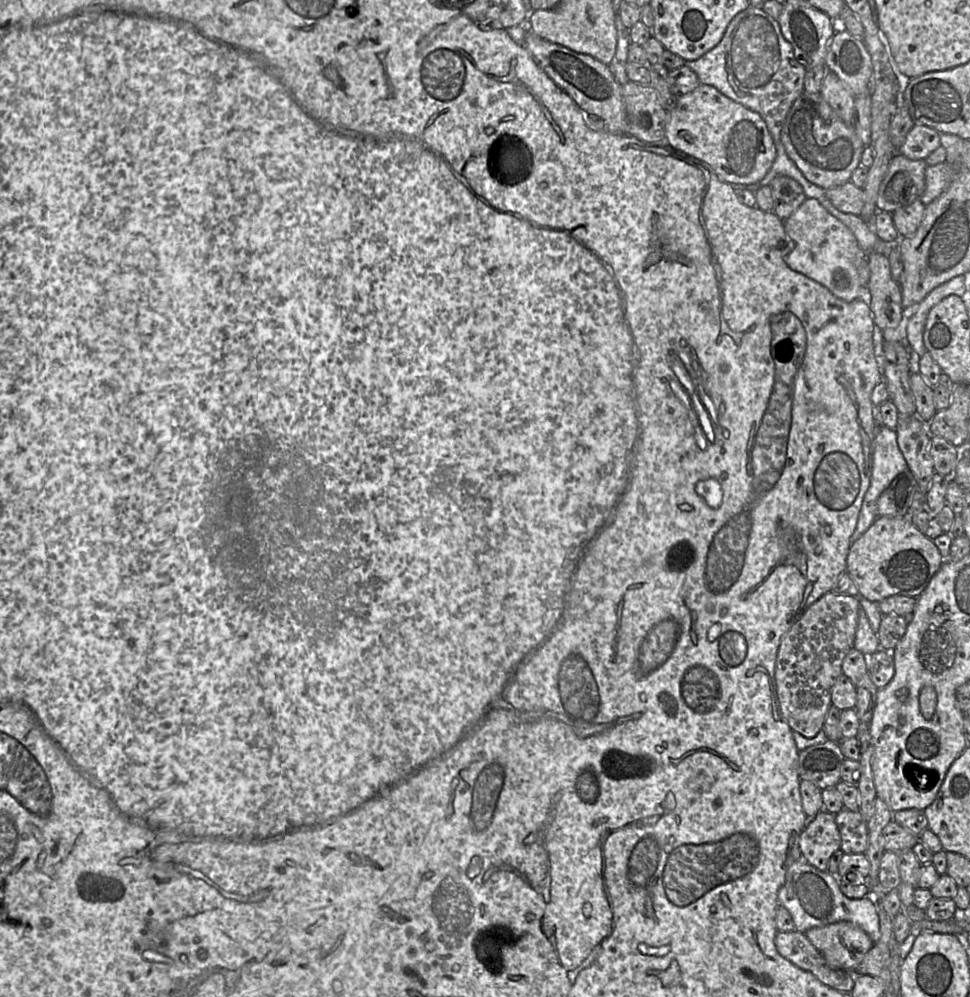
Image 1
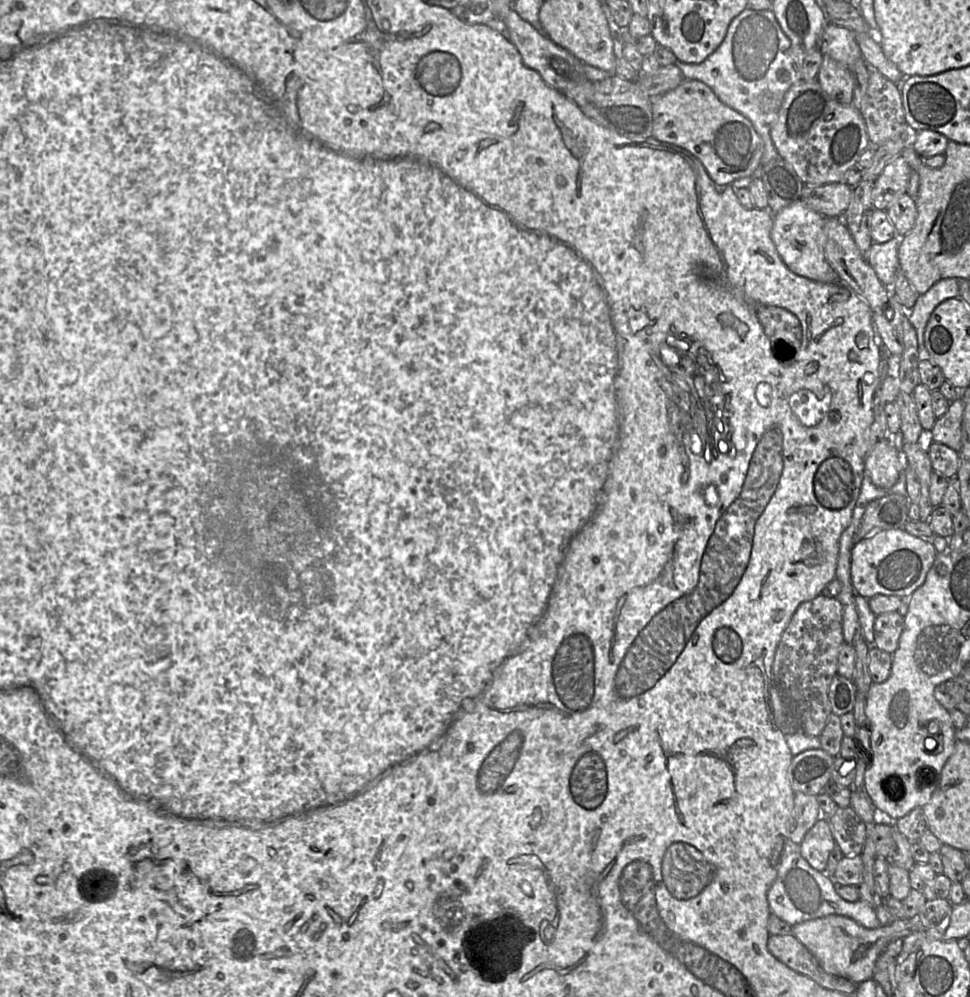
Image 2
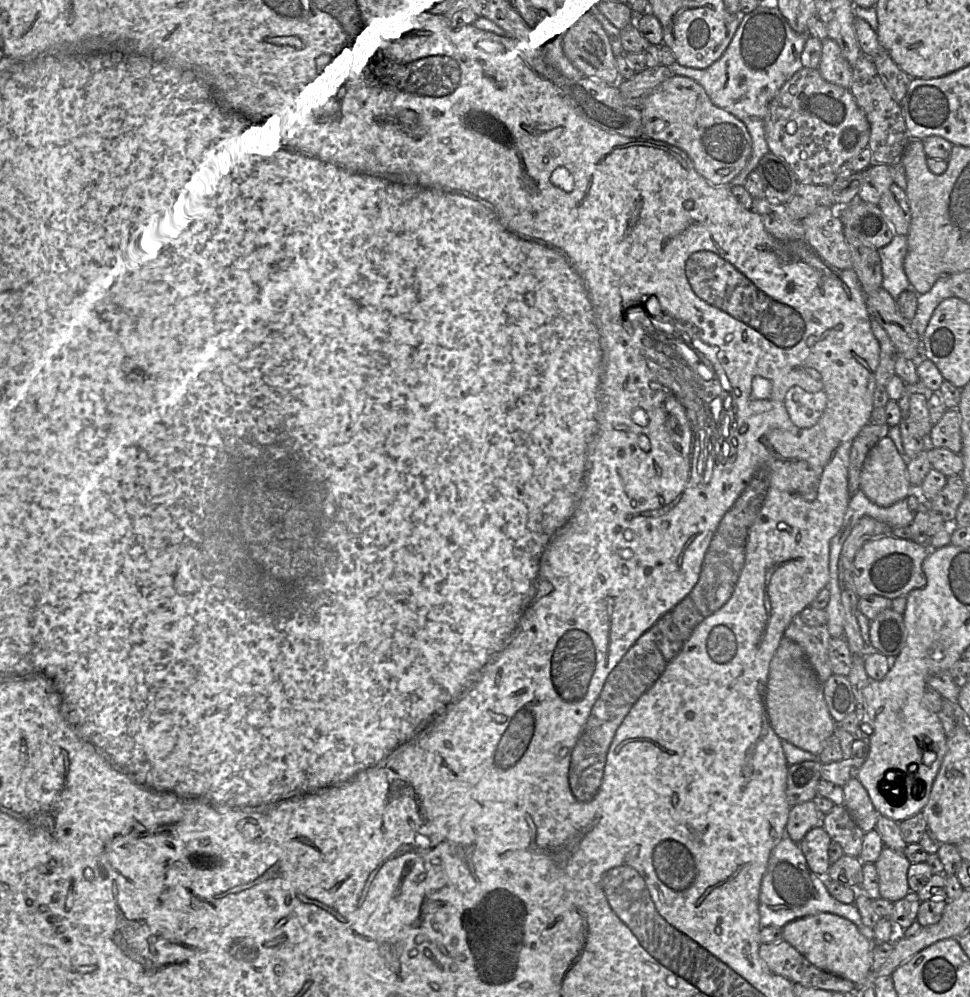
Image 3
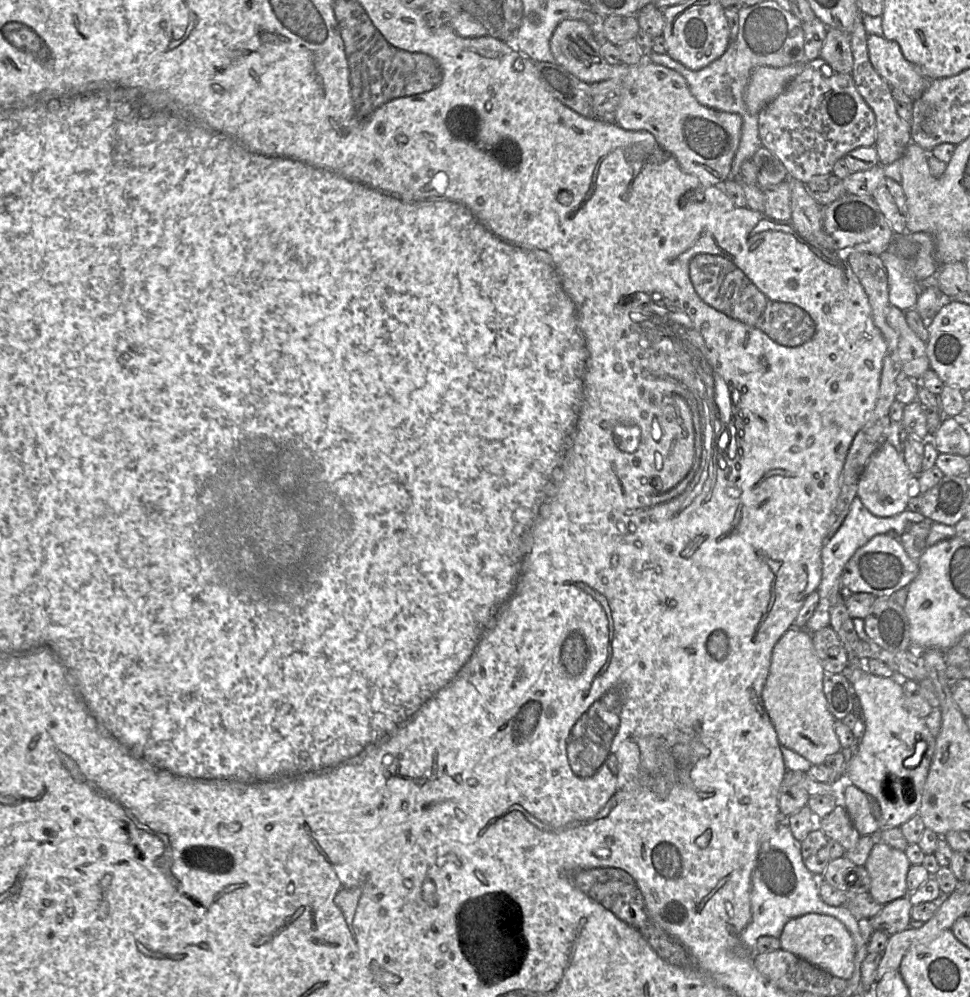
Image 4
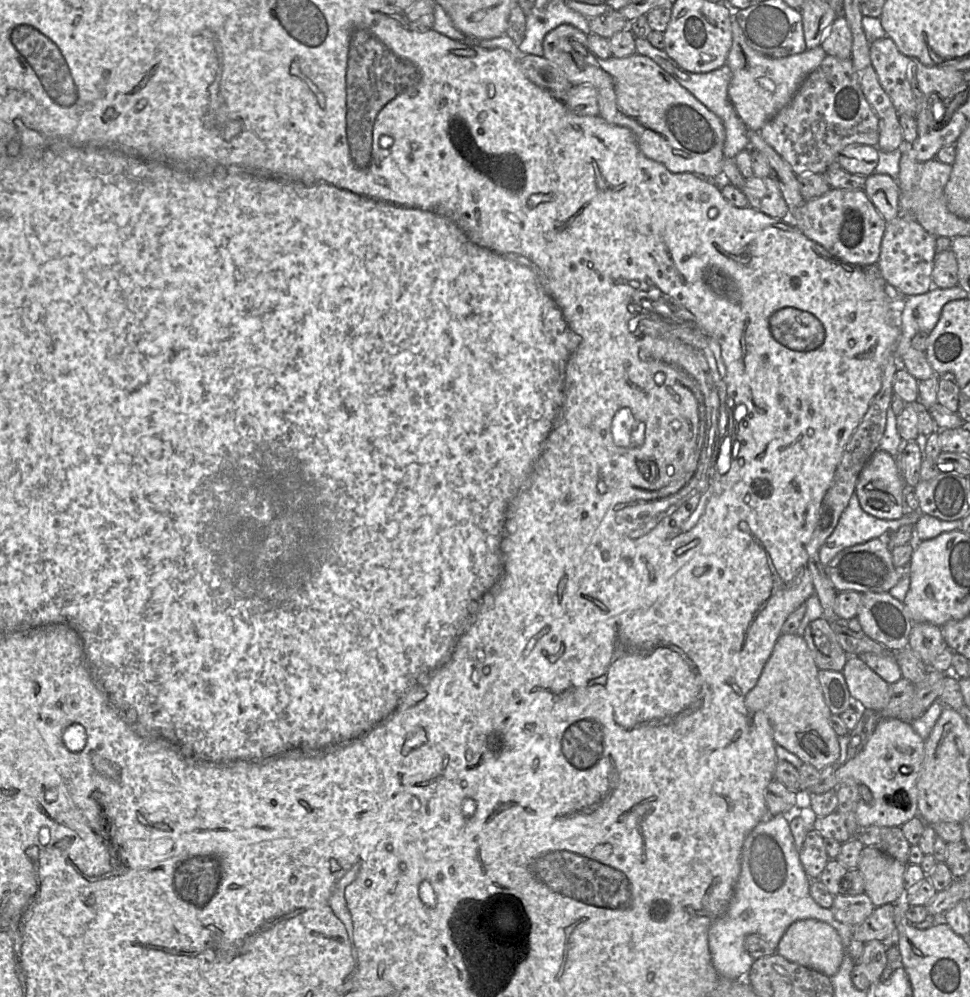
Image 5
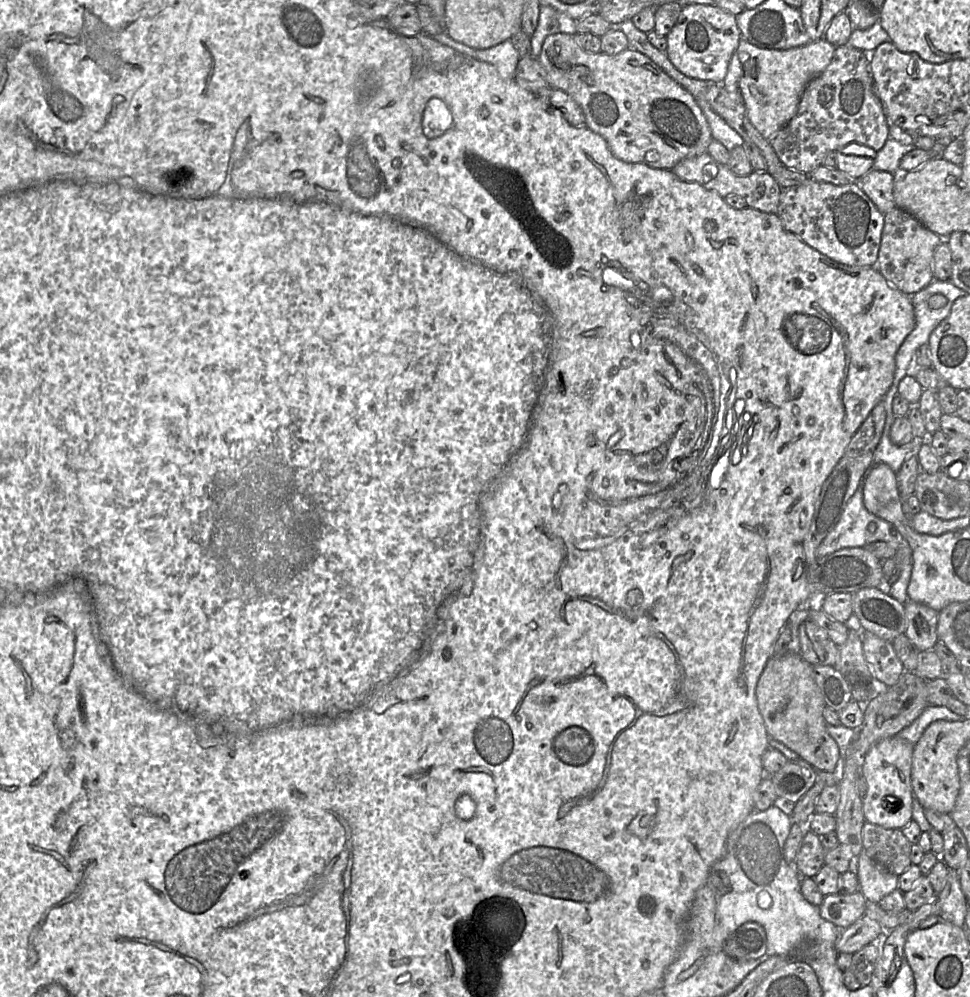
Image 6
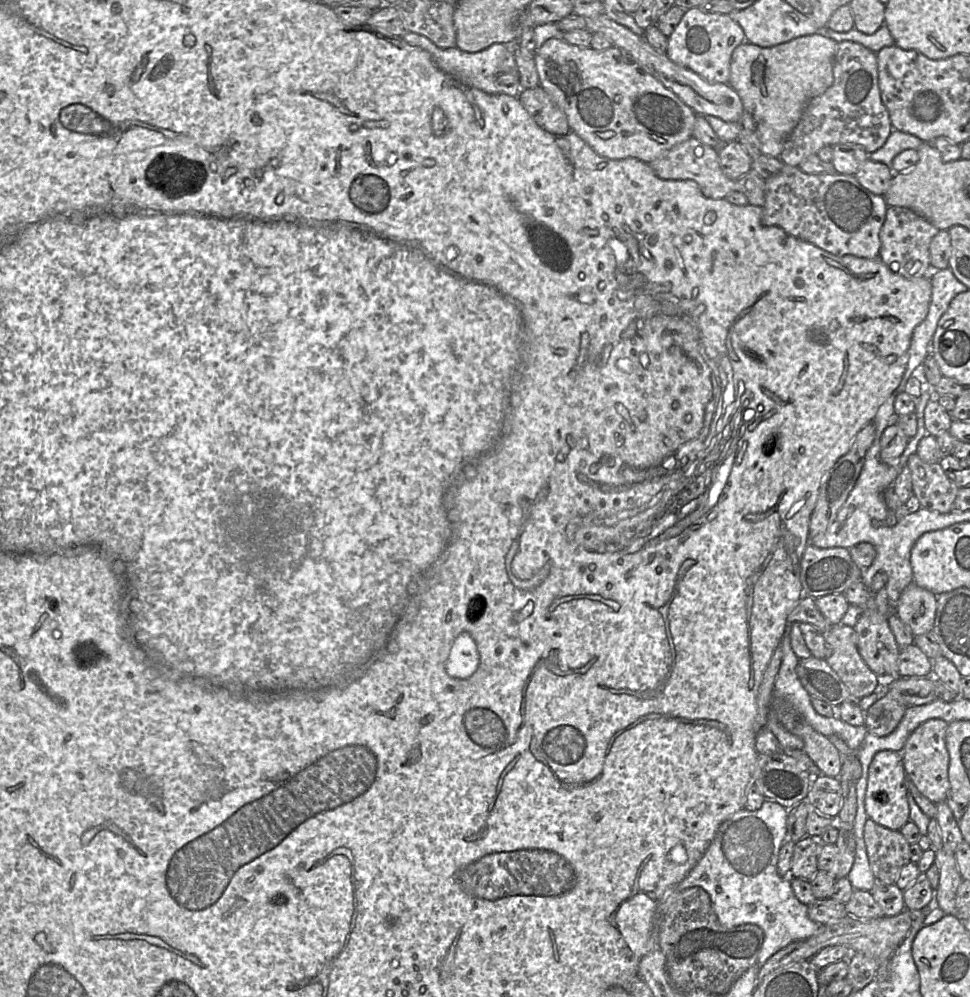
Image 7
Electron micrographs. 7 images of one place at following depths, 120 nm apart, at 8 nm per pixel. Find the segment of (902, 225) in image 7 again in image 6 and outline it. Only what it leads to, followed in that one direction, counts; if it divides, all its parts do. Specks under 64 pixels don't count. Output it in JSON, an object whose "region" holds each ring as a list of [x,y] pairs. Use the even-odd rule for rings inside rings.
{"region":[[[894,207],[884,214],[884,228],[876,269],[891,286],[912,296],[933,281],[934,252],[941,242],[940,236],[926,228],[913,215]]]}

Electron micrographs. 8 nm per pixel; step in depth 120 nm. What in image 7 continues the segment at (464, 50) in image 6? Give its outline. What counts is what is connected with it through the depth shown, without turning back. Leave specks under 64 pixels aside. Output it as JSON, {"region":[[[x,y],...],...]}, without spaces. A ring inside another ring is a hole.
{"region":[[[407,32],[403,35],[402,39],[412,46],[420,47],[423,50],[429,52],[433,58],[434,63],[440,70],[456,77],[460,81],[472,87],[478,88],[489,94],[503,93],[514,97],[518,97],[521,92],[521,86],[519,82],[520,75],[515,56],[512,51],[512,44],[514,43],[494,43],[482,51],[466,52],[459,49],[458,47],[445,49],[440,48],[427,37],[414,32]],[[509,72],[516,73],[518,78],[517,82],[508,86],[499,84],[497,82],[498,75]]]}

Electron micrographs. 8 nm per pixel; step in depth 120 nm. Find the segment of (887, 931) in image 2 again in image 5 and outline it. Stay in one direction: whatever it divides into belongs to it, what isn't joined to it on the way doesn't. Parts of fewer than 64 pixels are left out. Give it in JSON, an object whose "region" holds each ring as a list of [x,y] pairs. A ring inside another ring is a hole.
{"region":[[[817,919],[792,923],[779,941],[776,951],[787,960],[819,971],[829,978],[837,973],[845,955],[838,932],[831,925]]]}

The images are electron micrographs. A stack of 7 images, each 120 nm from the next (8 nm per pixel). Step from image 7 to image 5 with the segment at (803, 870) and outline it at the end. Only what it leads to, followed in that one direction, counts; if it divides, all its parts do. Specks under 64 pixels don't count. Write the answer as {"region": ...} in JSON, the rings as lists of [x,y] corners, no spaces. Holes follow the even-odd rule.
{"region":[[[814,828],[807,832],[799,852],[799,858],[808,877],[811,880],[818,879],[829,857],[826,852],[824,838]]]}

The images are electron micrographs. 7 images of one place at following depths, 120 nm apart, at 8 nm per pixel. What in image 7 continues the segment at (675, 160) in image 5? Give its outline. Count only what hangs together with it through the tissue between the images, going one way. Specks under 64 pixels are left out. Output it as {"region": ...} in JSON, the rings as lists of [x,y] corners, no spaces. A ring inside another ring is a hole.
{"region":[[[552,37],[534,57],[539,85],[565,113],[570,132],[576,133],[600,156],[616,160],[636,158],[650,163],[666,150],[693,137],[696,113],[621,49],[612,46],[595,50],[591,46],[572,45],[562,37]]]}

